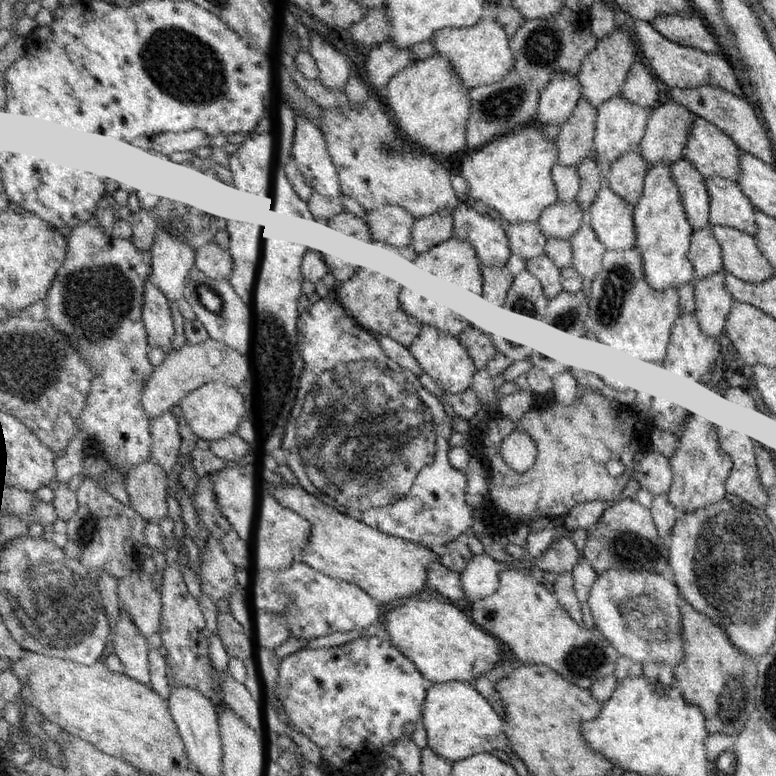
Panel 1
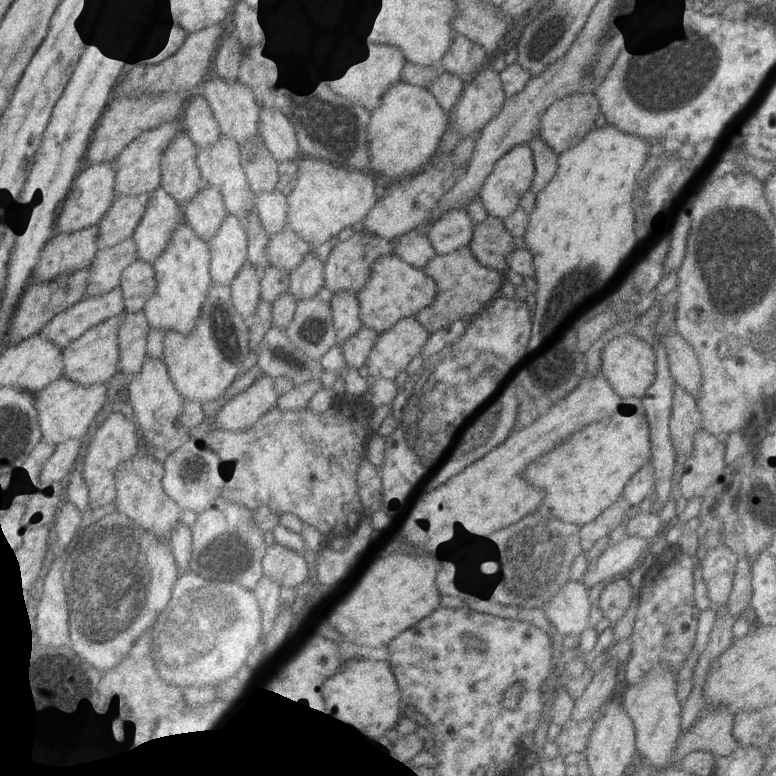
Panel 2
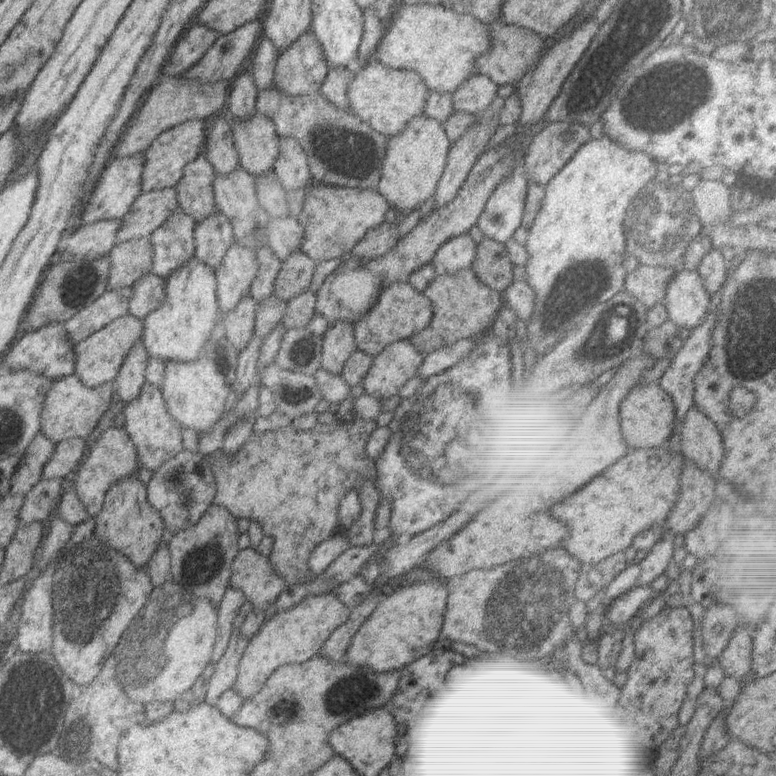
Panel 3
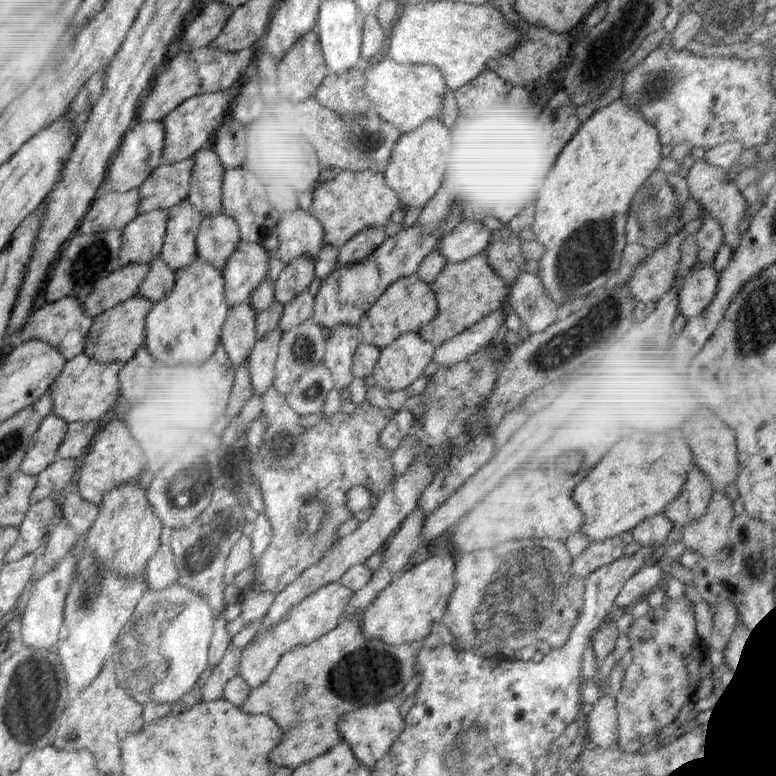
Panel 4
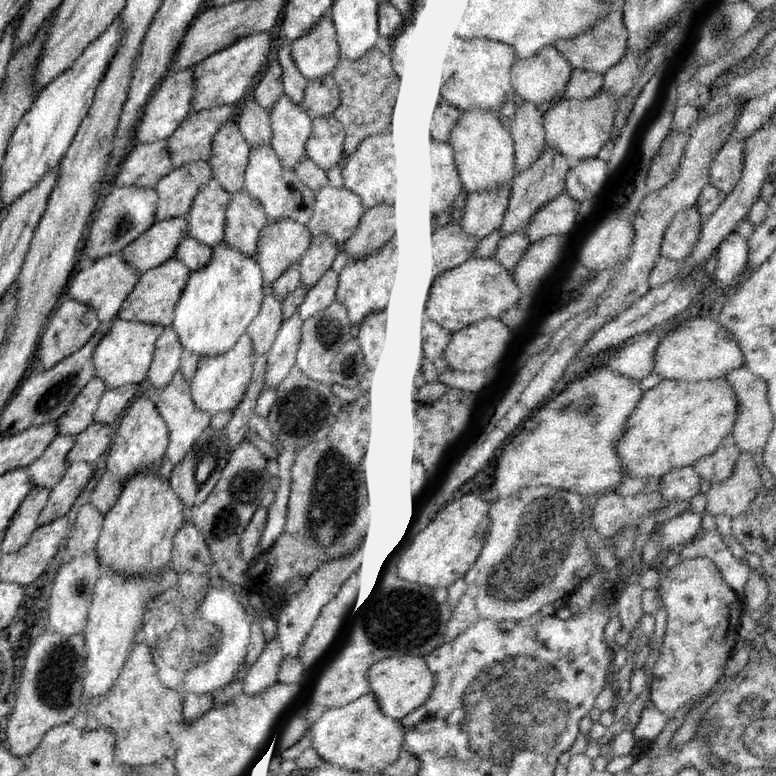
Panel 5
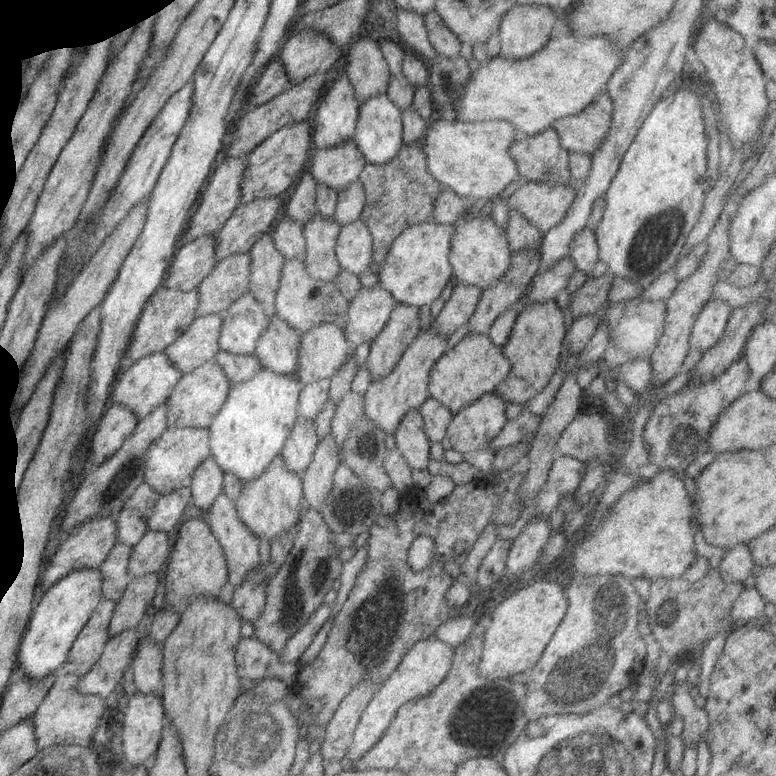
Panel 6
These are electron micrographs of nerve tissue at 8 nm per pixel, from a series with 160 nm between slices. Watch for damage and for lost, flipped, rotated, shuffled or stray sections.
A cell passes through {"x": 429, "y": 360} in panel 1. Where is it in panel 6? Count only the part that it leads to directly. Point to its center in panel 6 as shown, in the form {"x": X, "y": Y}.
{"x": 473, "y": 428}

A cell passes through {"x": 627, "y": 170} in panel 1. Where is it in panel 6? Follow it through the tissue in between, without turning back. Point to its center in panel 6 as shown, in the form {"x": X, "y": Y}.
{"x": 278, "y": 349}

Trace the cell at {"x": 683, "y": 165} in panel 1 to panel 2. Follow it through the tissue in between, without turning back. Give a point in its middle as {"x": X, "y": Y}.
{"x": 162, "y": 214}

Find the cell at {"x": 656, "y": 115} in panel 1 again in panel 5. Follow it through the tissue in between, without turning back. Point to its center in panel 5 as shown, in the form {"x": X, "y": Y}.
{"x": 230, "y": 149}

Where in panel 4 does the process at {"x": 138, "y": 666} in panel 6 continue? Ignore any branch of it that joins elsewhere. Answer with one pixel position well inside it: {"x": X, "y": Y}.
{"x": 62, "y": 539}

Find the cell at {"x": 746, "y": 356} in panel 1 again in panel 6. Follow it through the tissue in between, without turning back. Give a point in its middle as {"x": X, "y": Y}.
{"x": 200, "y": 393}

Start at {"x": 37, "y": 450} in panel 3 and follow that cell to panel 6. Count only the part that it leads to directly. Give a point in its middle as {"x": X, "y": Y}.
{"x": 131, "y": 523}

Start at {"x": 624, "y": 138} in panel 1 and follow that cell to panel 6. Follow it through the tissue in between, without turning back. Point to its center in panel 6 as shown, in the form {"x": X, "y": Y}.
{"x": 302, "y": 302}

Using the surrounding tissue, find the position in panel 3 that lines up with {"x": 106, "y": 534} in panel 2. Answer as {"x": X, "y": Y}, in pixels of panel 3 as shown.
{"x": 86, "y": 534}

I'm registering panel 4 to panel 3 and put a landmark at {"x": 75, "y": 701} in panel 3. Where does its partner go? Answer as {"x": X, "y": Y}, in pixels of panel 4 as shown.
{"x": 74, "y": 685}

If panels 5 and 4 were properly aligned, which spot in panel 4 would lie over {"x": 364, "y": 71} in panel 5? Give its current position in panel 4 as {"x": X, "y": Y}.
{"x": 351, "y": 107}

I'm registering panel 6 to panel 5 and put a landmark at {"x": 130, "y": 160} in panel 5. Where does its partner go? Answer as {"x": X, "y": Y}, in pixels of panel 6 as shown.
{"x": 159, "y": 273}

